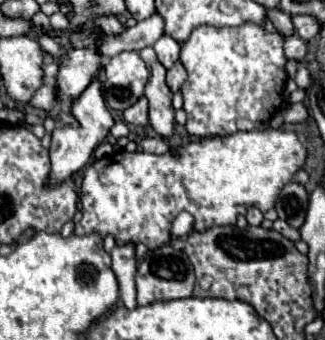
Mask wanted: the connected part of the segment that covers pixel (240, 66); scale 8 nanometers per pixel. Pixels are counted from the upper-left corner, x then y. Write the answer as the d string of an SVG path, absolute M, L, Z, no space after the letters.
M253 22L235 28L199 26L181 46L179 60L189 72L181 92L187 112L185 128L191 136L207 138L237 130L265 128L283 104L287 58L279 32L265 32Z

